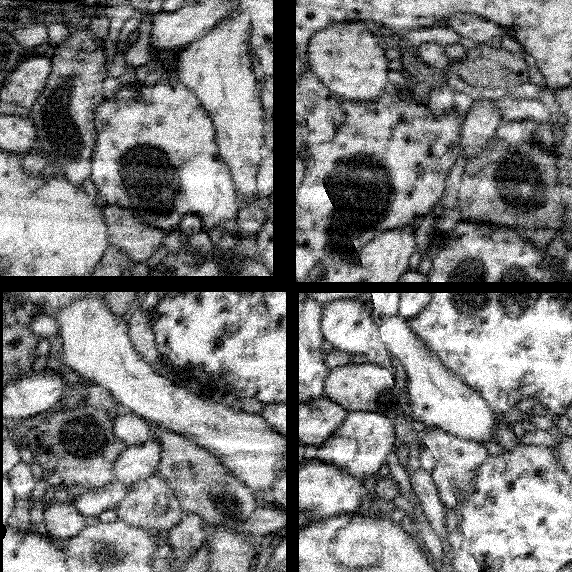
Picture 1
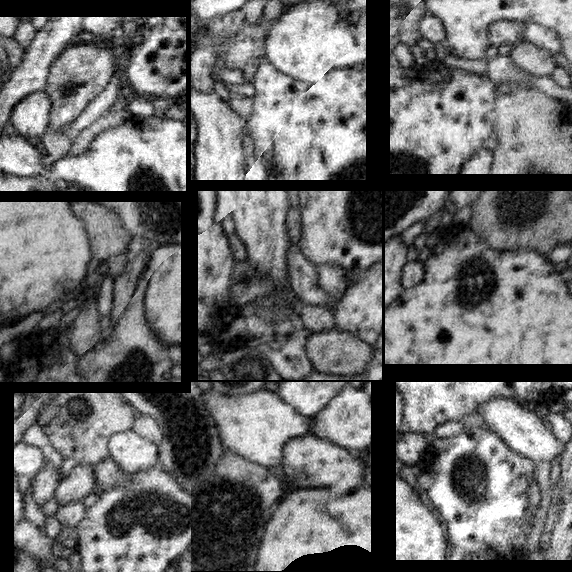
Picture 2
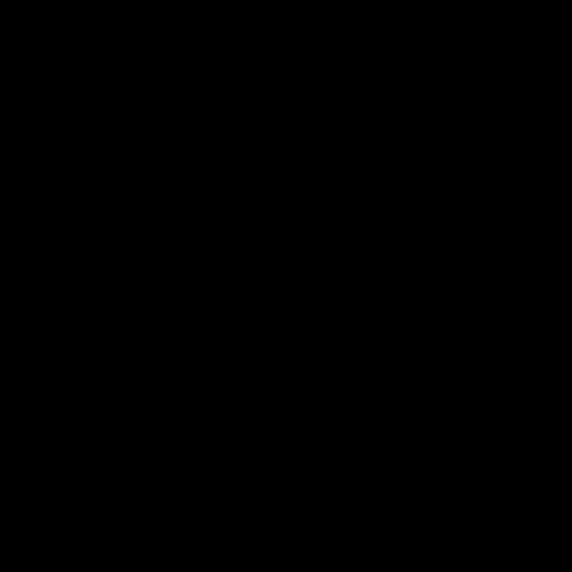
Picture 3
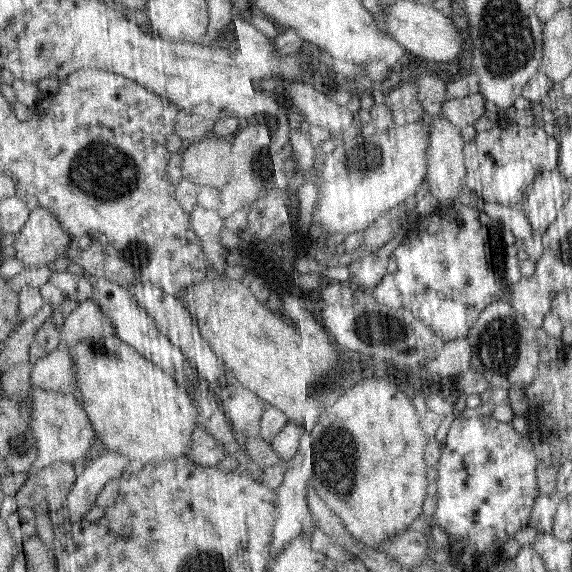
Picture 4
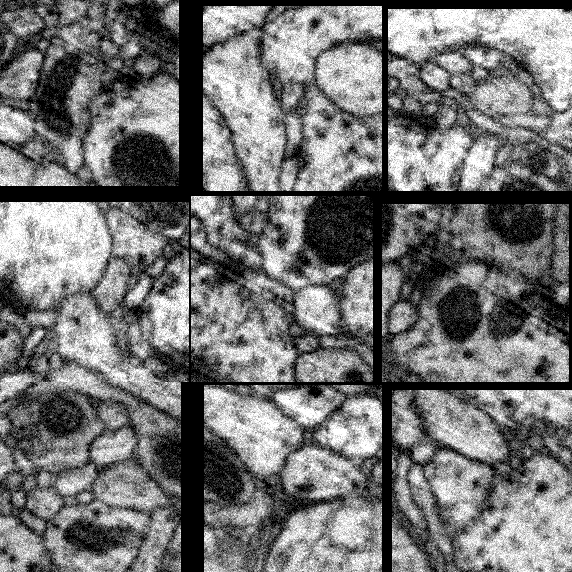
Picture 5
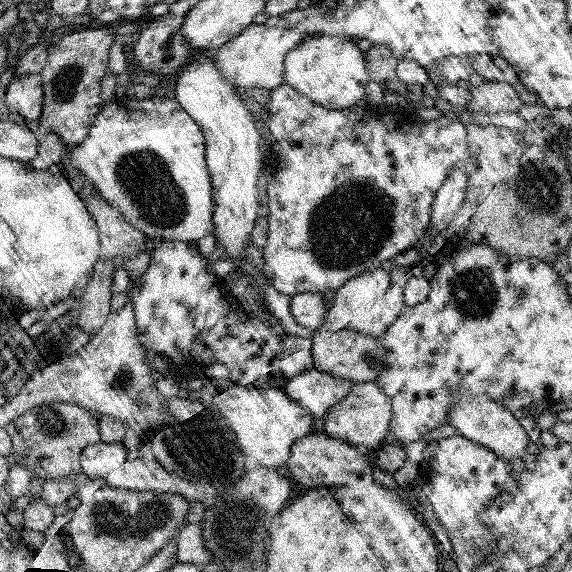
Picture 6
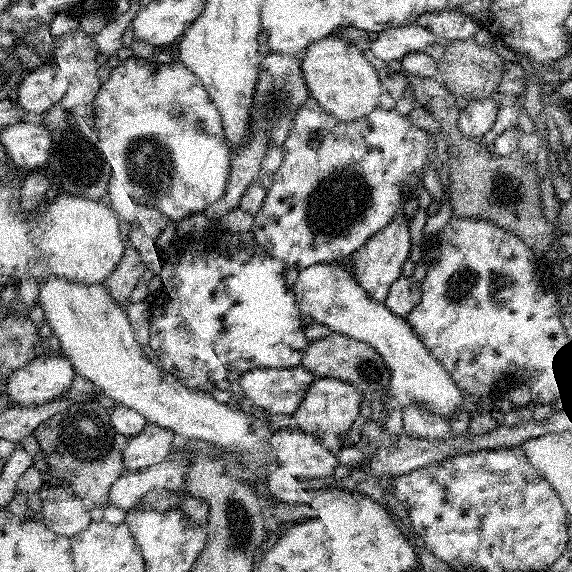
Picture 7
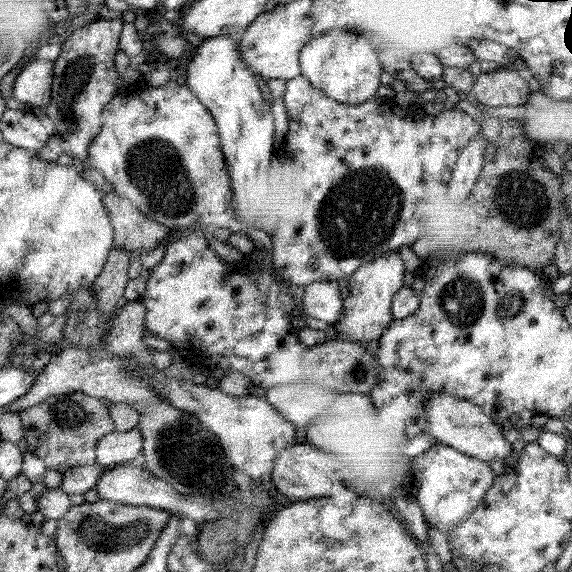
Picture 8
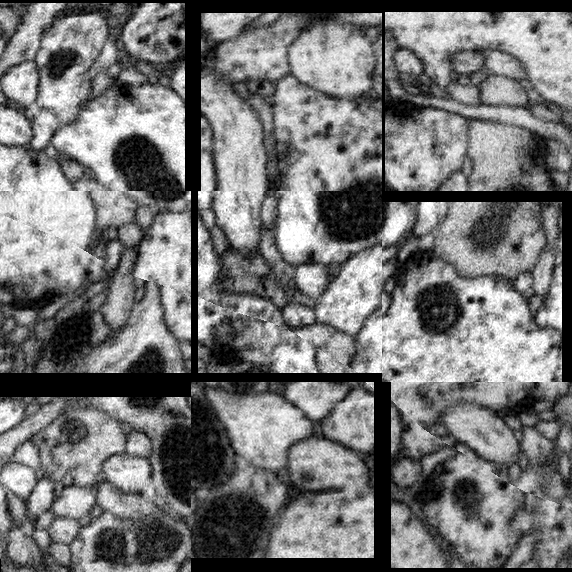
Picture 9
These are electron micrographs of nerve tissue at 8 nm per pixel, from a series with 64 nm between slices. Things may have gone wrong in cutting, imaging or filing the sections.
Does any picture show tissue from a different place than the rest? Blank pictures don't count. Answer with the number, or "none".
4

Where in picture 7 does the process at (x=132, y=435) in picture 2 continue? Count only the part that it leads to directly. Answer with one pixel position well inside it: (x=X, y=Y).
(x=153, y=446)

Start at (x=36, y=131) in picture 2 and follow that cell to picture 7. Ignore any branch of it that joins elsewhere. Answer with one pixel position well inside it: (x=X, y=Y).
(x=42, y=88)

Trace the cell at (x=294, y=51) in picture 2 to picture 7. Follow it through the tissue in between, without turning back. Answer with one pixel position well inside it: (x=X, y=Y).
(x=337, y=76)

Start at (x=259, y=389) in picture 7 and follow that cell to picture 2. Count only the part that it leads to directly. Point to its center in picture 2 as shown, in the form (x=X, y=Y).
(x=309, y=395)

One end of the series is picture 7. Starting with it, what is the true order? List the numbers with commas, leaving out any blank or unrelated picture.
7, 1, 5, 8, 6, 9, 2

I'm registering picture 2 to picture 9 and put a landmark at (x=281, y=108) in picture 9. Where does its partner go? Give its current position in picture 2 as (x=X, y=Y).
(x=262, y=99)

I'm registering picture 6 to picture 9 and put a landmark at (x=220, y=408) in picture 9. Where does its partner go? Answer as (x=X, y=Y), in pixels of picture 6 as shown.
(x=226, y=404)

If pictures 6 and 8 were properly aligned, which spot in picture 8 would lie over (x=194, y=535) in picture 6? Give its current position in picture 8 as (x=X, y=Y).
(x=181, y=546)

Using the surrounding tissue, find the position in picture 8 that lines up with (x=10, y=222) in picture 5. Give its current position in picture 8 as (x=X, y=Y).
(x=12, y=212)

